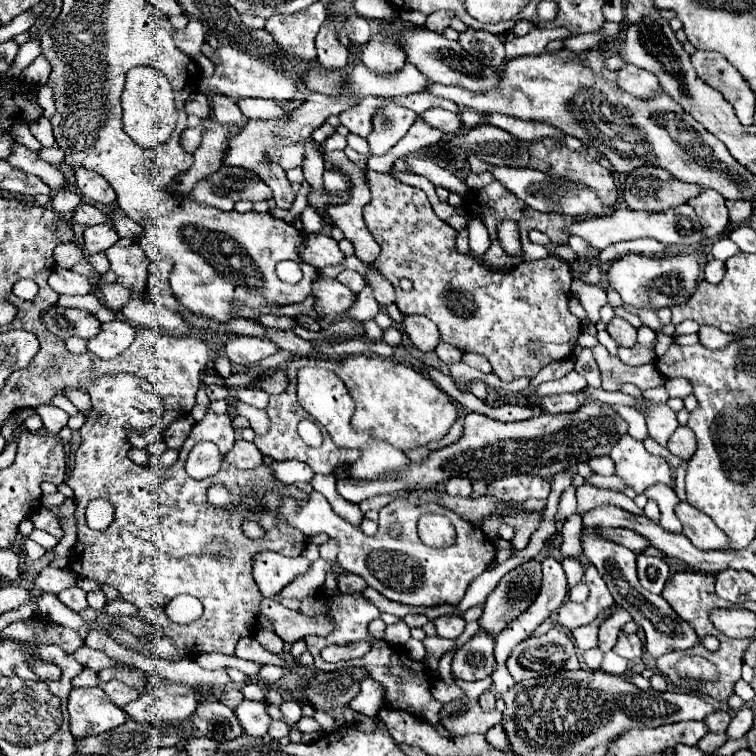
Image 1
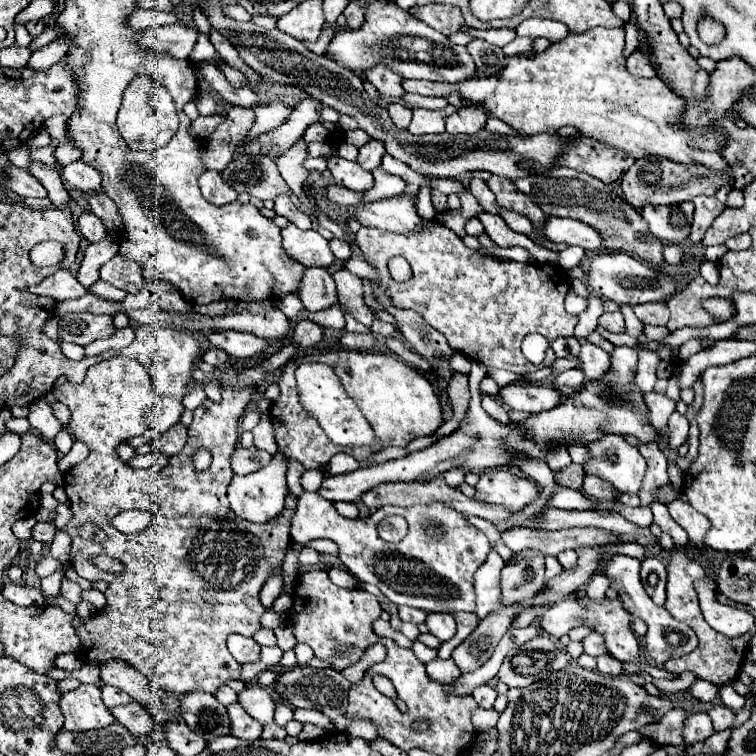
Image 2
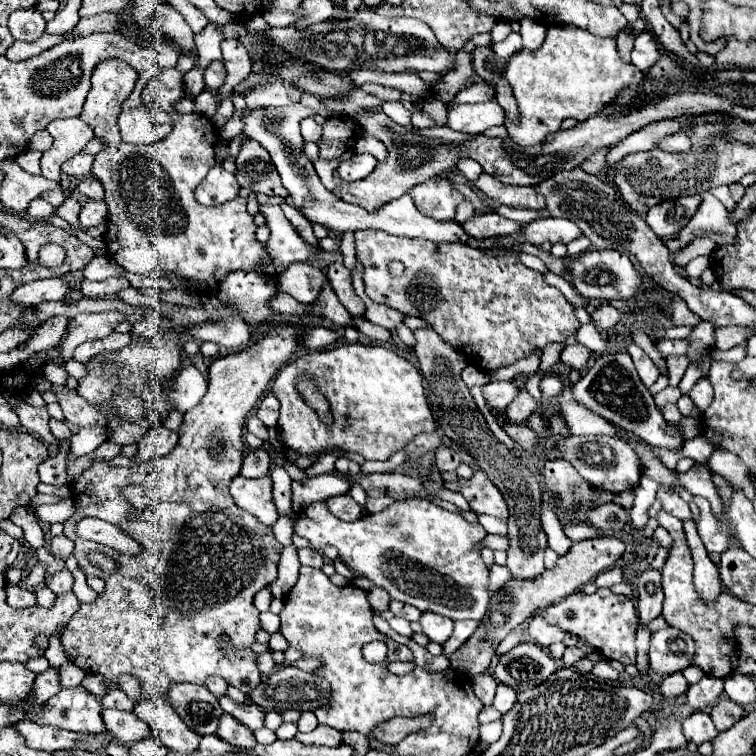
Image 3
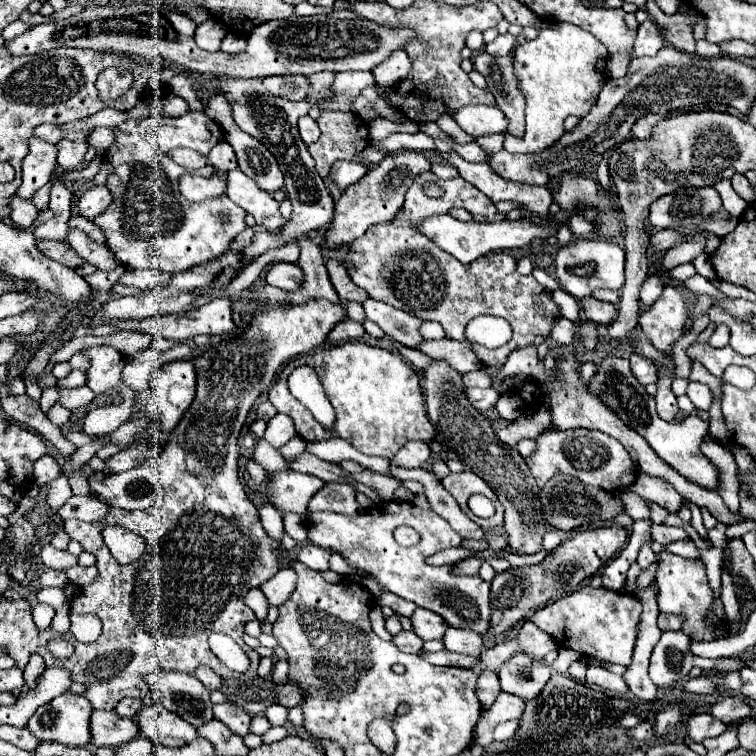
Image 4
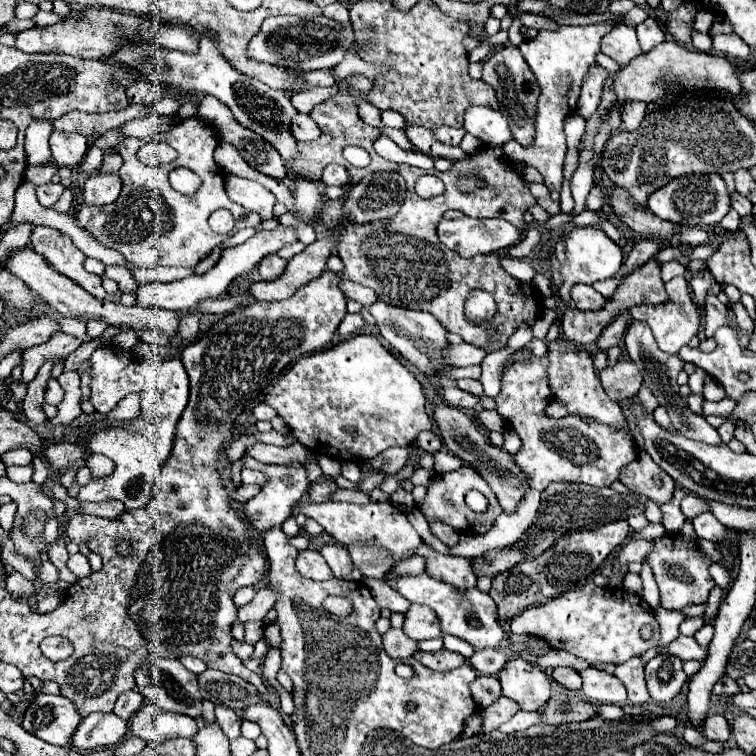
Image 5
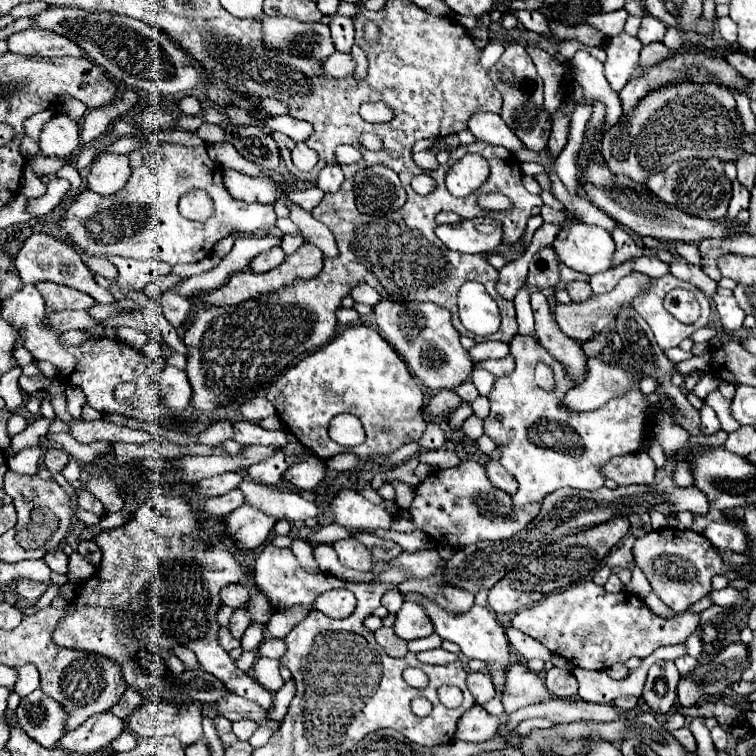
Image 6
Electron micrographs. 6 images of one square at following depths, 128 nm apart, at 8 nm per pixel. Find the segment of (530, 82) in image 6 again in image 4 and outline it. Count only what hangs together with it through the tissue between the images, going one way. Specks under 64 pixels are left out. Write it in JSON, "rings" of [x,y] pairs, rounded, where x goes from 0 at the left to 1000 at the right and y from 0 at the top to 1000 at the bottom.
{"rings":[[[635,66],[627,74],[627,90],[643,103],[646,119],[656,130],[656,140],[672,153],[672,175],[677,180],[693,180],[693,124],[680,101],[680,77],[648,74]]]}

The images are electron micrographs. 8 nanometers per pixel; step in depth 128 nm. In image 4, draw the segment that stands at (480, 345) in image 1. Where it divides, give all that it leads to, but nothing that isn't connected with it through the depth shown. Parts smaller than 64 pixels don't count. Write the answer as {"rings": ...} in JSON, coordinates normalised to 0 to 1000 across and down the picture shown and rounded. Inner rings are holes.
{"rings":[[[561,228],[550,233],[548,243],[538,253],[529,286],[519,294],[495,296],[481,312],[471,315],[462,324],[455,351],[466,373],[479,378],[492,394],[534,413],[545,413],[558,423],[582,426],[590,444],[598,450],[611,450],[616,429],[635,415],[651,415],[672,423],[680,439],[672,455],[659,463],[624,455],[624,463],[638,481],[664,484],[677,463],[704,455],[709,444],[725,444],[730,429],[741,418],[741,410],[733,402],[730,389],[722,386],[706,370],[706,365],[690,365],[683,360],[683,344],[673,336],[655,333],[622,349],[611,349],[550,302],[557,290],[593,283],[601,272],[619,278],[632,294],[661,294],[669,288],[667,280],[656,278],[646,259],[640,259],[614,235],[606,233],[598,238],[582,238],[571,228]],[[563,241],[582,243],[589,251],[587,258],[581,262],[566,261],[560,254]],[[643,278],[656,278],[656,283],[643,283]]]}

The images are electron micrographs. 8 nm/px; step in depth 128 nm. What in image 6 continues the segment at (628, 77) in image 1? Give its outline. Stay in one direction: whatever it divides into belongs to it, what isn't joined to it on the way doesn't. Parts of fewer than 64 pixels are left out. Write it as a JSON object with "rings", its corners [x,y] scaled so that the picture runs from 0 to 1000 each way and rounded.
{"rings":[[[852,21],[852,24],[849,24],[847,42],[844,42],[844,53],[847,53],[849,58],[876,56],[878,42],[881,42],[881,32],[878,32],[878,29],[873,29],[870,24],[862,24],[862,21]]]}

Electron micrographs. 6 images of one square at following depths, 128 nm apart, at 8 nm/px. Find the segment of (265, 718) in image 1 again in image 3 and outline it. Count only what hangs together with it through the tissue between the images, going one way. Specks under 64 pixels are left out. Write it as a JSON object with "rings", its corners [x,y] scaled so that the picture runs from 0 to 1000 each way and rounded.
{"rings":[[[296,944],[291,950],[291,958],[288,958],[288,966],[286,966],[286,974],[307,987],[315,987],[315,989],[336,989],[339,987],[339,979],[336,979],[336,971],[333,966],[328,966],[325,960],[320,960],[315,952],[310,952],[307,947]]]}

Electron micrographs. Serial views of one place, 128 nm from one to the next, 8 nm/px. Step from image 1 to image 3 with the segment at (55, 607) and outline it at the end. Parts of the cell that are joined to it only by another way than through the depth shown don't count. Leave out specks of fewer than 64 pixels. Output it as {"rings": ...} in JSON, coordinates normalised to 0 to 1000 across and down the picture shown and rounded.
{"rings":[[[79,706],[79,709],[71,709],[71,712],[69,712],[66,730],[69,730],[74,738],[87,741],[87,738],[95,733],[95,728],[98,728],[98,717],[95,717],[93,712],[87,712],[85,706]]]}

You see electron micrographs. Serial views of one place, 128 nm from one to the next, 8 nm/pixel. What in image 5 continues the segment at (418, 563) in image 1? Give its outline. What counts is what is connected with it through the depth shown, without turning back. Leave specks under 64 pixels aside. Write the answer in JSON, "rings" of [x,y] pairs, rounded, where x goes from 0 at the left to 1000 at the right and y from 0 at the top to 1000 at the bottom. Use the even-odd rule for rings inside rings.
{"rings":[[[397,664],[392,669],[392,677],[415,685],[426,698],[444,714],[452,717],[455,722],[479,714],[489,722],[511,725],[521,735],[521,746],[529,741],[537,741],[548,733],[548,728],[558,720],[553,704],[545,698],[540,690],[537,680],[532,672],[519,669],[519,667],[500,667],[500,664],[487,664],[487,667],[466,667],[466,664],[431,664],[431,667],[410,667],[410,664]],[[556,759],[556,762],[534,762],[534,765],[519,765],[516,767],[519,778],[526,778],[526,783],[540,791],[542,796],[556,796],[563,799],[574,807],[574,812],[579,815],[582,825],[585,825],[585,839],[595,839],[603,844],[616,847],[619,852],[627,854],[627,860],[640,860],[640,857],[659,857],[667,847],[667,833],[659,823],[659,812],[656,812],[656,799],[653,794],[635,783],[632,778],[622,780],[622,783],[608,783],[603,778],[598,778],[595,772],[585,770],[585,767],[574,767],[566,759]]]}

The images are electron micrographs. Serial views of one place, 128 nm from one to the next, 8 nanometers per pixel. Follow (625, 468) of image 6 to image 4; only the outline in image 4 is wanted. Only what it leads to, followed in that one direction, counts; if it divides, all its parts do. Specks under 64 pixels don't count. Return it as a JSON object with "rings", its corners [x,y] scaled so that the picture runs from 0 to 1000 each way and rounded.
{"rings":[[[844,624],[841,638],[833,643],[836,651],[841,651],[844,656],[849,656],[857,664],[873,667],[876,672],[881,672],[884,677],[897,677],[899,667],[902,667],[902,656],[889,646],[889,640],[884,640],[881,635],[857,630],[852,624]]]}

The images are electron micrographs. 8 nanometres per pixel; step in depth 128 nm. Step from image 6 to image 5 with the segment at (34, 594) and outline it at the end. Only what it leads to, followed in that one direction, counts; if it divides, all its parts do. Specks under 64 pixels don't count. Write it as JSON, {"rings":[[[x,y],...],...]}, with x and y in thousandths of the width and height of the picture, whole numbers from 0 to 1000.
{"rings":[[[16,757],[16,759],[8,765],[8,778],[11,778],[13,783],[29,788],[29,791],[37,791],[37,788],[45,786],[45,772],[42,772],[34,762],[29,762],[26,757]]]}

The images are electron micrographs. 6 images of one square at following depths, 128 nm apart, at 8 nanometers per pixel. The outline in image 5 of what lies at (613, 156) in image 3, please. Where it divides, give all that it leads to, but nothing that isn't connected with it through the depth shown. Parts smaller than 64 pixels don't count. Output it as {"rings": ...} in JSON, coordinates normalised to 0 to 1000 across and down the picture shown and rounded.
{"rings":[[[794,241],[788,249],[783,249],[783,254],[775,262],[775,278],[791,280],[799,272],[799,262],[802,262],[802,246],[799,241]]]}

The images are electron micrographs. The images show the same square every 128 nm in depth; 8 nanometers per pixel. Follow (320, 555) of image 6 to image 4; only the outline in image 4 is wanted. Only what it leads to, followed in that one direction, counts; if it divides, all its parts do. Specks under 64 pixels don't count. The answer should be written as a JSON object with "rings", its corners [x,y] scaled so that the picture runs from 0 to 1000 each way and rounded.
{"rings":[[[593,725],[593,728],[582,728],[571,735],[566,735],[566,746],[571,749],[585,749],[585,746],[603,746],[614,738],[619,738],[619,733],[624,733],[624,728],[614,728],[614,725]]]}

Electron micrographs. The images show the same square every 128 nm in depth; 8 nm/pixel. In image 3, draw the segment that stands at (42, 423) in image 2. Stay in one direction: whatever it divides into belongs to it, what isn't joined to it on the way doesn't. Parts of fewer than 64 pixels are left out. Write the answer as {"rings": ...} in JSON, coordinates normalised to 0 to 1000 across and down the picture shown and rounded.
{"rings":[[[66,556],[66,569],[69,569],[69,574],[71,574],[77,582],[93,582],[93,579],[95,579],[95,571],[93,571],[93,566],[90,566],[85,558]]]}

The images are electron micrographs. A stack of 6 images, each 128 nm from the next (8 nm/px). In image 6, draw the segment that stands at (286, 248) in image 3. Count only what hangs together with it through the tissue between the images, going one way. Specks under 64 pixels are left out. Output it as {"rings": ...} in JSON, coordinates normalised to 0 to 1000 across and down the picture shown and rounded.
{"rings":[[[304,222],[294,225],[296,230],[296,246],[299,251],[323,267],[344,267],[344,270],[360,270],[370,259],[368,243],[362,243],[357,235],[344,233],[328,233]]]}

